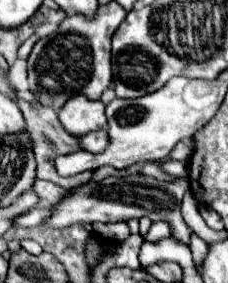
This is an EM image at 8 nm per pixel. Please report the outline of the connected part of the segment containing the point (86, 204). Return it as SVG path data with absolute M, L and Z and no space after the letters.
M131 174L131 176L111 176L103 182L87 182L71 190L71 194L55 206L55 212L49 220L43 222L47 228L67 228L73 224L95 224L95 222L127 222L129 218L147 216L151 222L167 222L171 236L183 244L189 244L193 230L185 224L181 214L183 192L187 192L187 182L161 182L149 176Z

